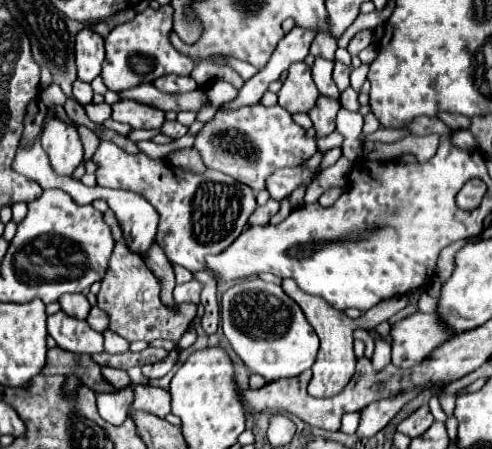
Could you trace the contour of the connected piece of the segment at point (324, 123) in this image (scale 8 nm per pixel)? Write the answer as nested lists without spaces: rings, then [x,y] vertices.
[[[319,97],[315,109],[311,109],[309,117],[313,121],[313,127],[317,131],[317,137],[325,137],[335,131],[335,117],[339,111],[339,103],[329,97]]]

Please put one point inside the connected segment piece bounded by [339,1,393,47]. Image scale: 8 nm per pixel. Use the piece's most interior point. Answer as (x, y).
(370, 21)

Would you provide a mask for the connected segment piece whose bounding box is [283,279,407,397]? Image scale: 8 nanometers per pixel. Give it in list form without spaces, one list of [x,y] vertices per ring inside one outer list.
[[[285,279],[283,281],[283,291],[297,301],[297,305],[303,309],[307,321],[311,323],[311,327],[315,329],[315,333],[321,339],[321,349],[317,355],[317,361],[313,365],[313,379],[309,383],[309,393],[313,397],[331,397],[335,393],[341,393],[343,387],[347,385],[347,381],[351,381],[351,377],[355,375],[355,365],[357,365],[357,357],[353,355],[353,329],[363,328],[365,330],[374,329],[381,321],[387,321],[391,315],[395,315],[397,311],[401,311],[407,305],[407,297],[393,297],[387,301],[381,301],[379,305],[375,305],[372,309],[365,312],[359,319],[349,319],[343,311],[333,309],[327,301],[323,301],[321,297],[315,295],[307,295],[303,291],[297,289],[295,281]]]

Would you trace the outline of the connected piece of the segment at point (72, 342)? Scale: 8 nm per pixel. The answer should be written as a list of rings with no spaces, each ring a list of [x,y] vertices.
[[[63,311],[47,319],[47,331],[57,341],[57,345],[65,351],[87,353],[87,355],[103,351],[103,335],[91,329],[87,321],[69,317]]]

